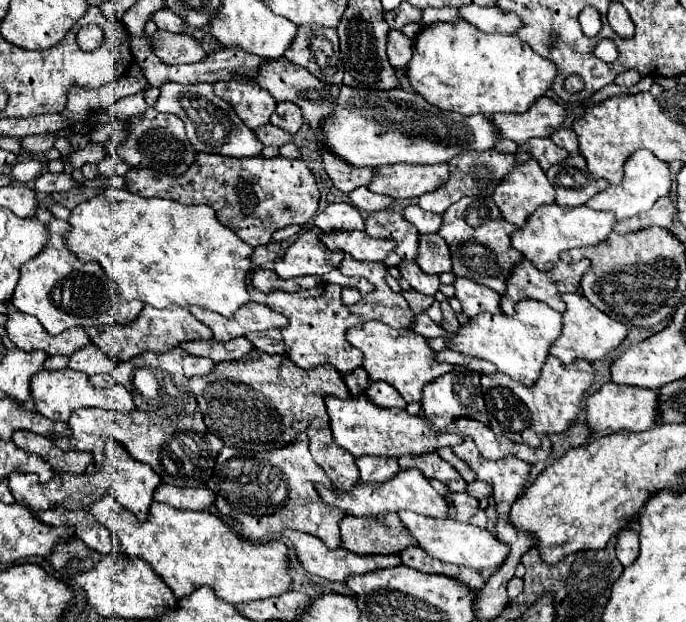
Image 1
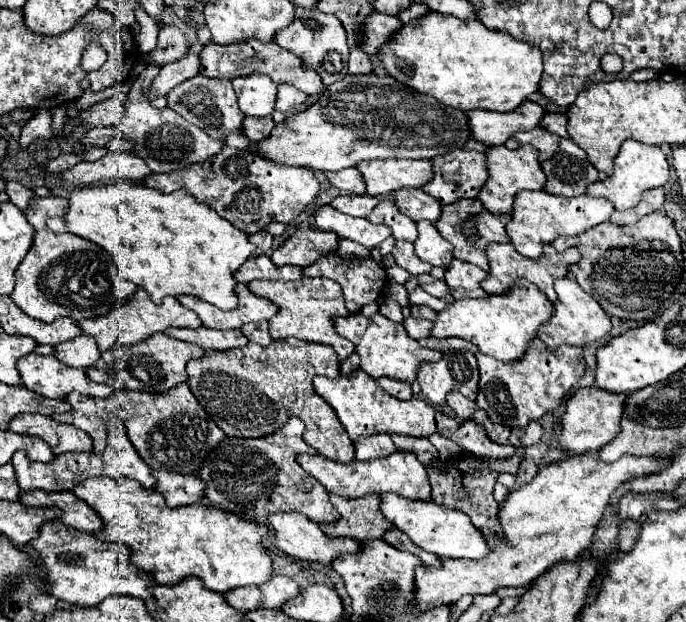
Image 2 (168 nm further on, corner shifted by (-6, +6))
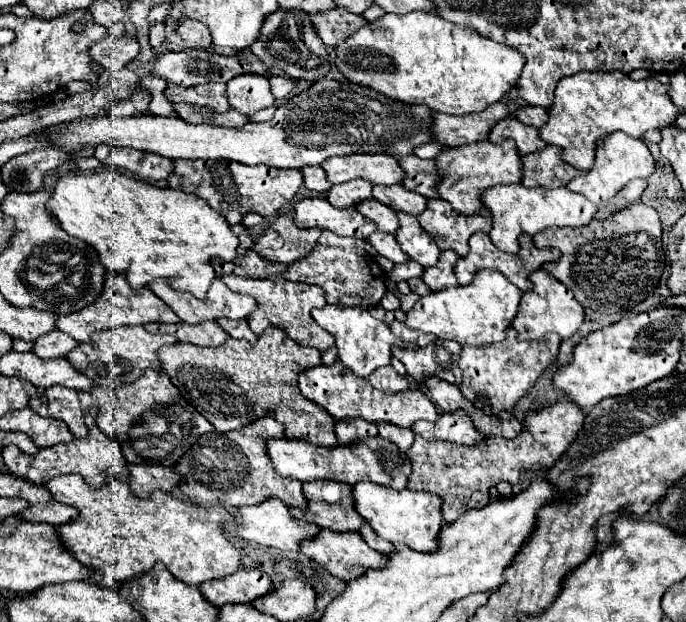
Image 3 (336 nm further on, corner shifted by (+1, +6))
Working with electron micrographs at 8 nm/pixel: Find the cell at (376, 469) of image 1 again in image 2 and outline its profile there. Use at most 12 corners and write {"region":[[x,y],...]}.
{"region":[[390,435],[356,439],[358,461],[382,459],[396,449]]}

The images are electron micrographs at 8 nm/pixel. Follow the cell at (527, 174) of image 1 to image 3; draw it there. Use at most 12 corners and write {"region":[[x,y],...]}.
{"region":[[513,139],[445,149],[437,195],[473,215],[485,187],[521,183]]}

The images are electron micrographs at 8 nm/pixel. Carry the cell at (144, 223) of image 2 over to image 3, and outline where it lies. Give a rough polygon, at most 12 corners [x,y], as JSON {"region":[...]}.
{"region":[[115,169],[47,213],[133,289],[205,299],[239,241],[201,197]]}

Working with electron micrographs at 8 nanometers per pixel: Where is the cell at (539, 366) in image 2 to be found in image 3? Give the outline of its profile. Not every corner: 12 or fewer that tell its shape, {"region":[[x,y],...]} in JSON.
{"region":[[559,335],[461,347],[461,393],[499,415],[533,387]]}

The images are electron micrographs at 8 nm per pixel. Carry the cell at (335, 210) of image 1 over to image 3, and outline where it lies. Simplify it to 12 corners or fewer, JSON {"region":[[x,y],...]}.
{"region":[[365,179],[333,185],[327,201],[339,209],[371,199]]}

